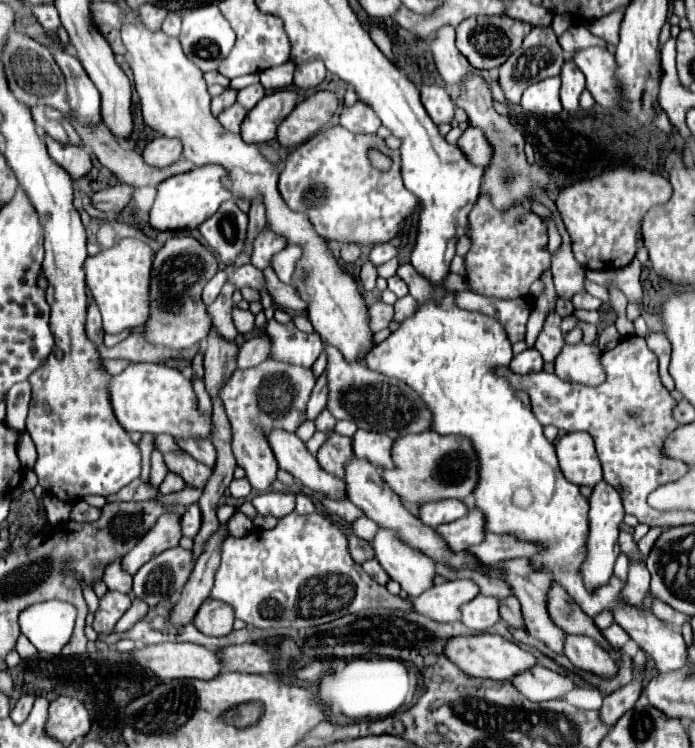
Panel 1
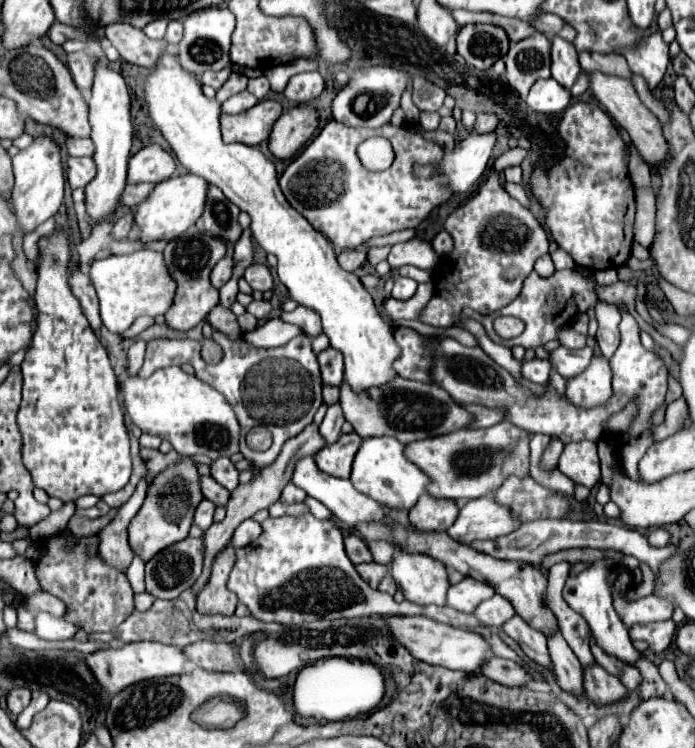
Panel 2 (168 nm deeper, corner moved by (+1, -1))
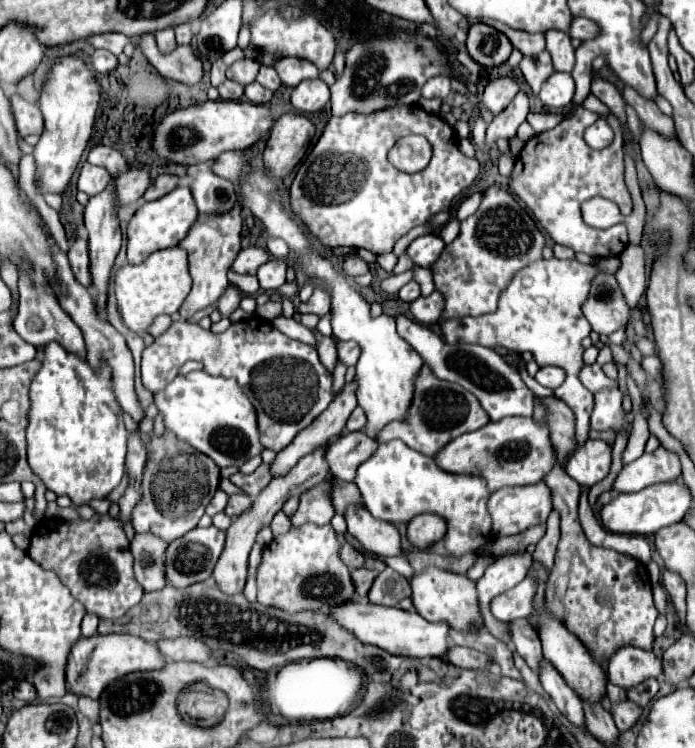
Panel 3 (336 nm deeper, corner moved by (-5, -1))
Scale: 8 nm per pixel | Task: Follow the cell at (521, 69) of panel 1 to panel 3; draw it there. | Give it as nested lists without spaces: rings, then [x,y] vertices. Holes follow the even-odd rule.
[[[541,52],[539,56],[523,56],[519,64],[527,84],[531,86],[533,94],[539,94],[543,82],[553,74],[553,64],[549,52]]]

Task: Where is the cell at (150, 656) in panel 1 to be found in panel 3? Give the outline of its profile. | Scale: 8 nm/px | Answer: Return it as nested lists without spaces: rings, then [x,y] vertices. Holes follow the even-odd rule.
[[[107,634],[107,636],[89,636],[77,640],[69,652],[65,680],[73,694],[77,696],[89,696],[99,698],[107,684],[113,680],[129,674],[129,672],[143,672],[143,670],[155,670],[161,668],[163,662],[159,658],[159,650],[155,644],[145,642],[143,638],[131,636],[131,634]]]

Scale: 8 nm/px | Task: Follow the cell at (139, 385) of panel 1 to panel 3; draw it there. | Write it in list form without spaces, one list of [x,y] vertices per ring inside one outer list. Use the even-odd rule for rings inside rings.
[[[203,370],[177,376],[155,394],[155,404],[165,416],[165,428],[179,440],[189,442],[193,448],[213,458],[219,468],[239,468],[263,450],[259,442],[257,412],[253,412],[253,404],[233,378],[211,376]]]

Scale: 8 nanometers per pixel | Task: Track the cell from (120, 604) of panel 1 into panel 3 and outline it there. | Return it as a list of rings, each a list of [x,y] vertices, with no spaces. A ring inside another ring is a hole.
[[[95,514],[89,520],[41,520],[31,536],[27,554],[43,568],[53,570],[61,582],[73,592],[73,596],[85,604],[87,612],[99,618],[121,618],[131,606],[139,604],[143,588],[133,574],[133,556],[127,550],[129,540],[123,532],[123,524],[109,514]]]

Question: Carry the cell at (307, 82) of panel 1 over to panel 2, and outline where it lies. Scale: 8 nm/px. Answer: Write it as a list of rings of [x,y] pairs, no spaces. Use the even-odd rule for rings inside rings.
[[[315,70],[315,72],[303,72],[303,74],[293,76],[283,94],[287,100],[303,104],[303,102],[317,98],[321,94],[321,90],[323,90],[323,78]]]

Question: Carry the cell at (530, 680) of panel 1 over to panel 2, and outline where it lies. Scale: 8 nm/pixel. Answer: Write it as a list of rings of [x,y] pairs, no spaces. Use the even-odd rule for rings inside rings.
[[[505,658],[489,660],[483,666],[483,674],[503,686],[509,686],[509,688],[525,688],[531,680],[529,672],[521,664],[517,664],[513,660],[505,660]]]

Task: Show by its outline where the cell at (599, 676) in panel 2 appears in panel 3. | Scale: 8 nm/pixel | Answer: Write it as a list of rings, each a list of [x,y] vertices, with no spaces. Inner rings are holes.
[[[625,700],[621,704],[613,704],[613,720],[621,732],[631,730],[635,726],[635,722],[639,720],[641,712],[643,710],[637,704],[633,704],[631,700]]]

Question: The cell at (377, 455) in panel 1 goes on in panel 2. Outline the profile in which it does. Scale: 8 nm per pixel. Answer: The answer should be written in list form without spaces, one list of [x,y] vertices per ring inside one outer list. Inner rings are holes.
[[[365,438],[355,460],[353,460],[353,472],[351,472],[353,486],[377,500],[383,506],[389,508],[403,508],[409,510],[415,506],[419,496],[425,492],[425,484],[429,482],[423,472],[411,464],[403,456],[403,444],[395,438]]]

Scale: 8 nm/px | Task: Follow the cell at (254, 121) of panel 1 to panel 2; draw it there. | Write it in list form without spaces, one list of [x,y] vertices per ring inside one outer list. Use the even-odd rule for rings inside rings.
[[[259,100],[255,108],[249,108],[235,116],[221,116],[221,132],[227,142],[241,142],[257,146],[269,138],[275,120],[281,116],[283,104],[277,100]]]

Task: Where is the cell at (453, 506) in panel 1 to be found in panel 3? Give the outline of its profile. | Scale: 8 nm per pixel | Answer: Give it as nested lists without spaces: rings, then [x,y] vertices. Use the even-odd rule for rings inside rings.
[[[421,514],[407,524],[407,538],[411,548],[427,550],[431,544],[439,542],[445,536],[445,530],[447,530],[447,524],[441,516]]]

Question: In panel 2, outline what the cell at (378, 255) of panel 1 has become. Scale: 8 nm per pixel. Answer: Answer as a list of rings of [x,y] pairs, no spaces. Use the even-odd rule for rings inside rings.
[[[413,238],[409,242],[395,244],[387,256],[387,262],[391,264],[391,268],[401,268],[405,264],[413,264],[417,268],[431,270],[439,262],[439,256],[433,252],[431,244]]]

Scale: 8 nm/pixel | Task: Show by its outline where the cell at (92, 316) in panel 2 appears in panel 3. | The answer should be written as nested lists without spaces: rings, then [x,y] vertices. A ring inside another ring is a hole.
[[[77,234],[77,238],[73,240],[73,246],[69,250],[69,262],[73,268],[75,278],[89,288],[91,284],[91,274],[89,274],[89,250],[87,250],[87,238],[83,234]]]

